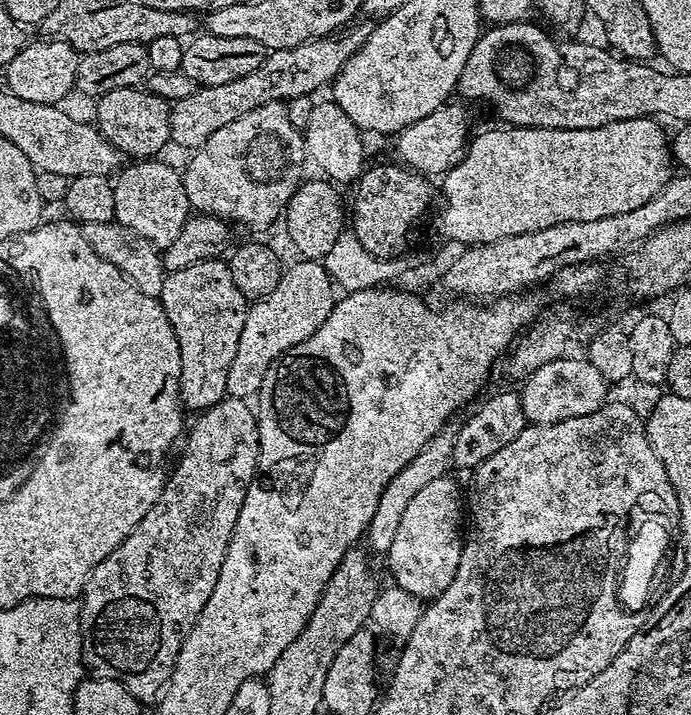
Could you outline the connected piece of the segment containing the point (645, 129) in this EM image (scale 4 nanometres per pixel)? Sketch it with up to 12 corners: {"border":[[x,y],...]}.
{"border":[[661,121],[496,126],[442,177],[467,246],[638,210]]}

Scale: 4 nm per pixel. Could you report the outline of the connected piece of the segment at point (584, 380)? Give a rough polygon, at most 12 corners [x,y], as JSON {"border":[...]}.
{"border":[[586,358],[538,366],[518,395],[528,424],[594,414],[610,384]]}

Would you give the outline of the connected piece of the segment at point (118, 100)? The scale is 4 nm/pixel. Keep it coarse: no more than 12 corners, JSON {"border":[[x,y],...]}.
{"border":[[137,86],[96,102],[95,127],[128,158],[169,147],[169,101]]}

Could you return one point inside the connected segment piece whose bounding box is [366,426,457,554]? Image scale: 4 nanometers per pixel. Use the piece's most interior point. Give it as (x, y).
(433, 461)

